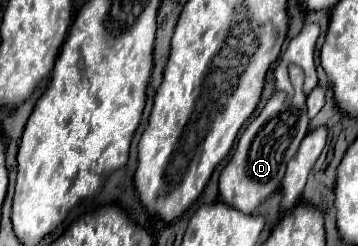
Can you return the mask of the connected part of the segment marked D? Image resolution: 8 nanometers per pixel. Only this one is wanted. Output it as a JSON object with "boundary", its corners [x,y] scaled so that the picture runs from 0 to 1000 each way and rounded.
{"boundary":[[[813,276],[813,333],[824,333],[824,382],[802,398],[802,382],[768,374],[757,407],[740,423],[729,463],[690,512],[673,545],[645,659],[612,715],[612,797],[628,829],[673,854],[679,870],[701,870],[729,821],[740,821],[785,748],[802,659],[835,610],[841,569],[863,537],[863,480],[852,431],[846,374],[846,309],[841,285]]]}

